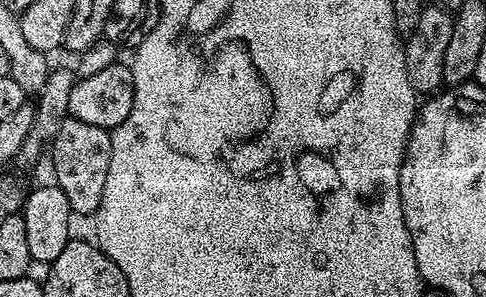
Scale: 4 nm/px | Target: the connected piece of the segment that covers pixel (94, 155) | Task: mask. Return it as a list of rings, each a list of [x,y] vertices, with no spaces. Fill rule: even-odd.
[[[69,115],[62,120],[50,145],[50,160],[55,184],[65,195],[70,195],[68,199],[72,199],[69,205],[73,214],[91,216],[100,207],[111,156],[112,138],[109,130],[84,123]]]

